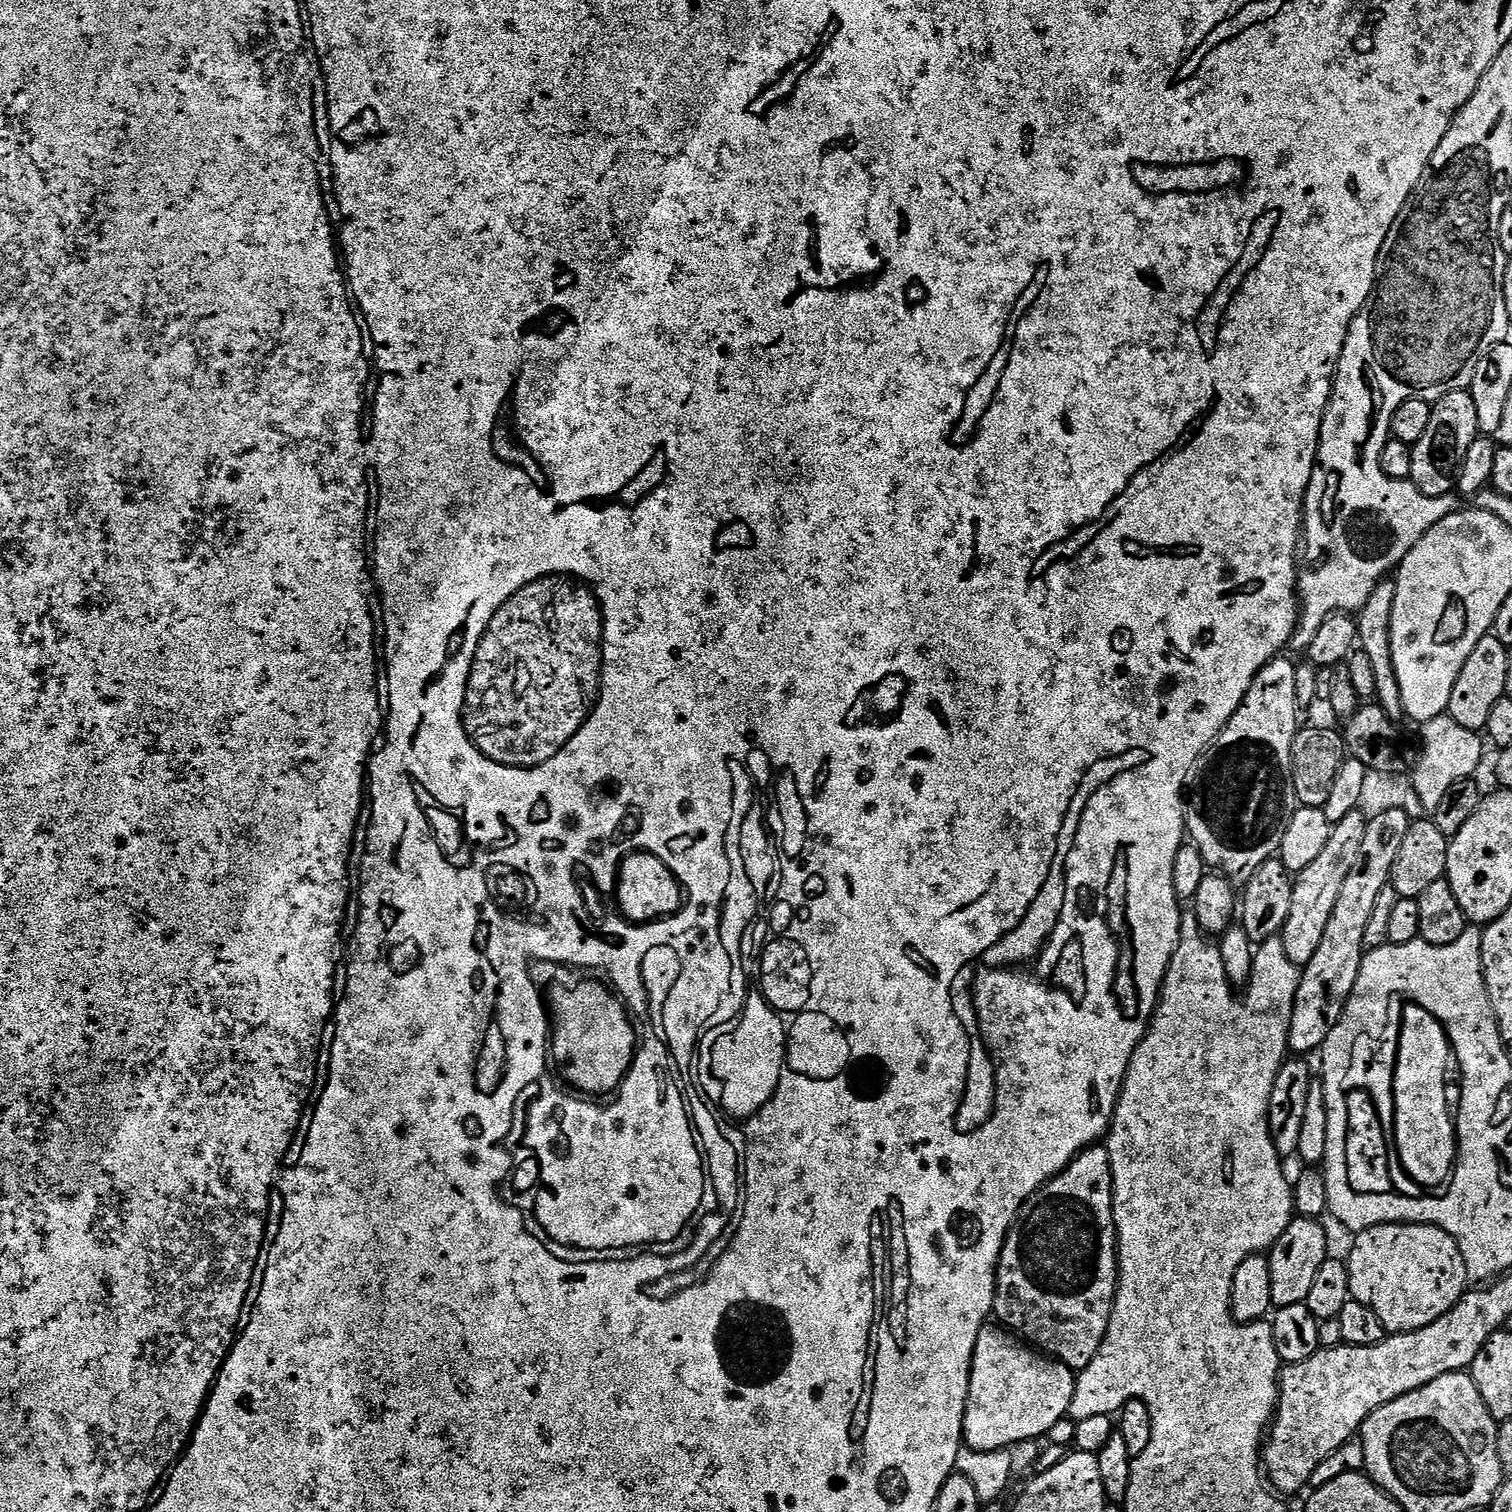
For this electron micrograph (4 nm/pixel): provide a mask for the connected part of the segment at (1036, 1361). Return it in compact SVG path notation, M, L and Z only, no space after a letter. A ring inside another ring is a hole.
M992 1327L983 1328L976 1343L972 1377L968 1383L968 1401L964 1407L963 1443L969 1448L983 1452L999 1448L1011 1449L1013 1444L1020 1444L1023 1440L1039 1441L1039 1436L1046 1435L1060 1419L1068 1416L1068 1407L1076 1393L1077 1373L1073 1369L1060 1360L1051 1359L1033 1350L1003 1327Z

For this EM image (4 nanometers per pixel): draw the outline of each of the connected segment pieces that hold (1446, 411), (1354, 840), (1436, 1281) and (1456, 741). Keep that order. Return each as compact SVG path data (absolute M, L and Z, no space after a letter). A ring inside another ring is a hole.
M1471 391L1448 392L1444 396L1439 397L1439 399L1432 404L1430 422L1426 426L1422 438L1418 438L1418 442L1411 445L1412 474L1410 479L1422 495L1443 496L1453 491L1454 477L1456 473L1460 471L1462 458L1466 454L1466 450L1470 450L1470 442L1476 440L1479 432L1478 410L1474 410L1474 398L1472 397Z
M1358 811L1346 814L1338 823L1332 825L1330 842L1322 849L1322 854L1306 866L1306 870L1295 873L1294 898L1290 898L1290 918L1286 918L1284 931L1279 940L1284 944L1286 958L1294 962L1299 969L1305 968L1318 951L1322 937L1326 935L1326 926L1330 923L1330 914L1334 914L1334 906L1338 902L1338 894L1342 891L1342 882L1346 882L1346 874L1354 870L1354 862L1358 862L1358 850L1362 850L1362 838L1366 838L1368 820Z
M1383 1224L1367 1228L1353 1240L1356 1241L1352 1253L1346 1256L1352 1299L1362 1302L1362 1306L1370 1306L1382 1318L1382 1326L1389 1333L1413 1332L1430 1326L1449 1312L1469 1287L1468 1271L1456 1239L1433 1224Z
M1447 714L1423 721L1420 732L1420 757L1410 773L1411 791L1414 800L1425 808L1425 813L1435 813L1436 807L1442 803L1442 798L1454 782L1462 782L1475 777L1480 768L1480 759L1484 756L1485 737L1474 730L1466 730L1466 726L1458 726L1454 718Z

